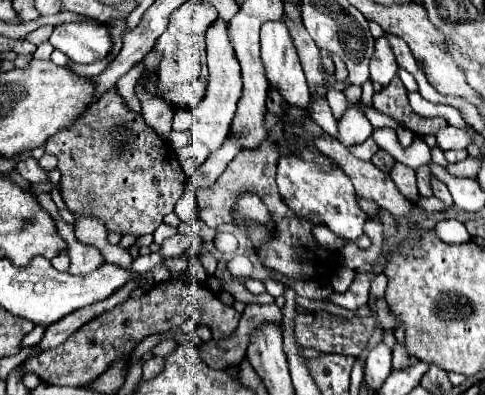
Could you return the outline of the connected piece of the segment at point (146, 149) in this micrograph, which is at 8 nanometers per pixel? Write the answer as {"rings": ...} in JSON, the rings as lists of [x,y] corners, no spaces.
{"rings":[[[115,88],[79,114],[71,126],[51,136],[45,150],[59,158],[59,184],[67,208],[75,212],[83,204],[81,198],[89,196],[89,216],[103,218],[109,232],[123,236],[153,234],[163,218],[173,212],[187,186],[183,168],[175,162],[175,154],[169,154],[171,144],[157,136],[141,114],[129,110]]]}

